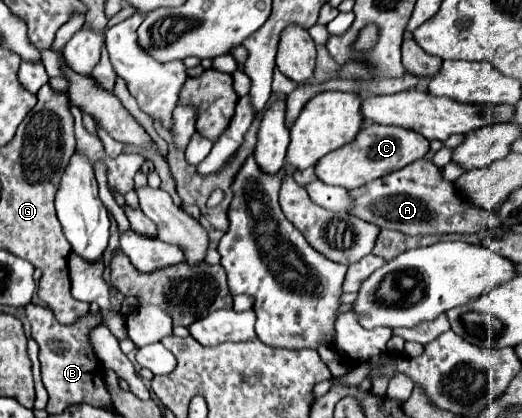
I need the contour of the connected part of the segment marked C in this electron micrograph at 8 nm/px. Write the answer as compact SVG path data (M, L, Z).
M364 125L356 139L318 161L316 173L328 185L340 185L344 189L356 189L364 183L370 183L378 177L384 177L392 171L398 171L418 159L422 159L430 151L430 141L424 139L418 131L396 127L396 125Z

